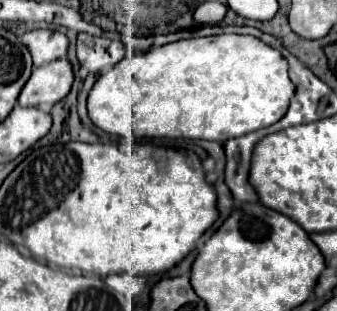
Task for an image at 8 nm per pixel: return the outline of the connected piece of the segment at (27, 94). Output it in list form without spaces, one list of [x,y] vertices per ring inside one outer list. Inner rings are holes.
[[[67,57],[59,61],[51,61],[43,67],[33,65],[31,79],[23,87],[19,95],[21,107],[35,107],[35,105],[55,105],[61,101],[73,85],[73,65]]]

